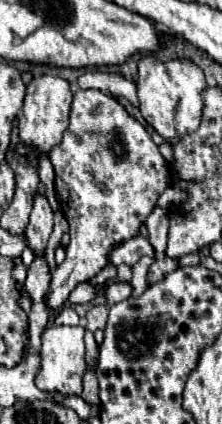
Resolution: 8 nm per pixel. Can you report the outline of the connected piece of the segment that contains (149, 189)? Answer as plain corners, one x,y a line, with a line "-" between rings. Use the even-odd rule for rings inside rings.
99,89
75,91
69,127
63,133
61,145
49,153
49,159
55,169
55,193
61,211
69,221
71,235
71,243
65,247
65,261
55,269
47,293
47,305
51,309
59,309
75,285
93,279
107,265
107,257
111,255
111,249
117,247
117,243
123,243
139,233
141,223
145,223
149,213
155,209
159,195
165,191
165,187
171,185
171,171
147,129
135,121
123,109
123,105
119,105
119,101

